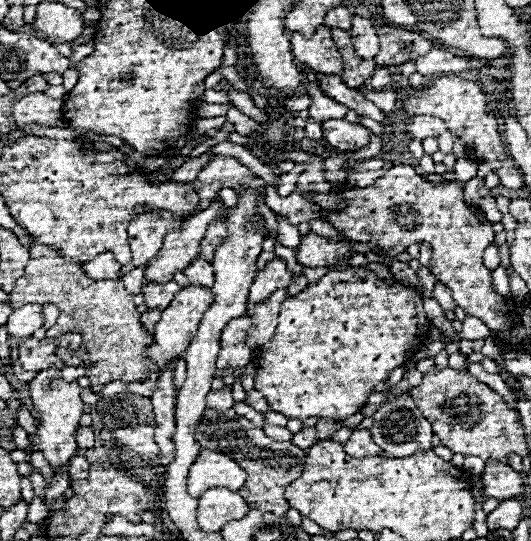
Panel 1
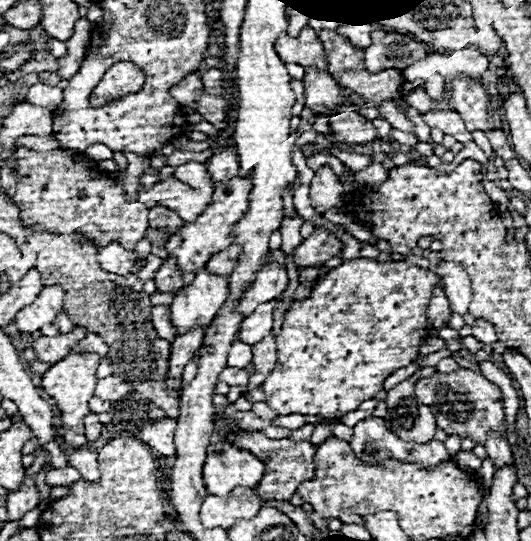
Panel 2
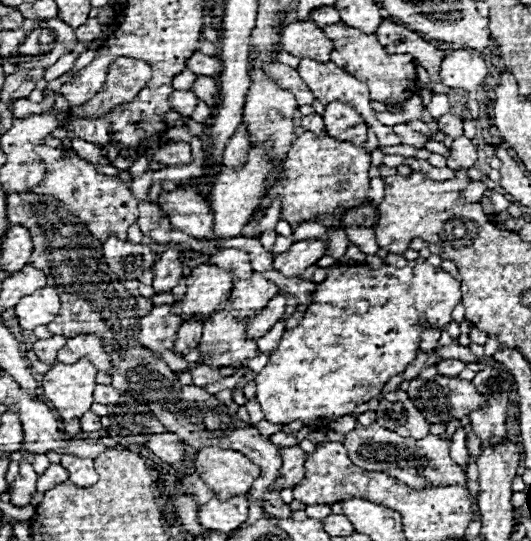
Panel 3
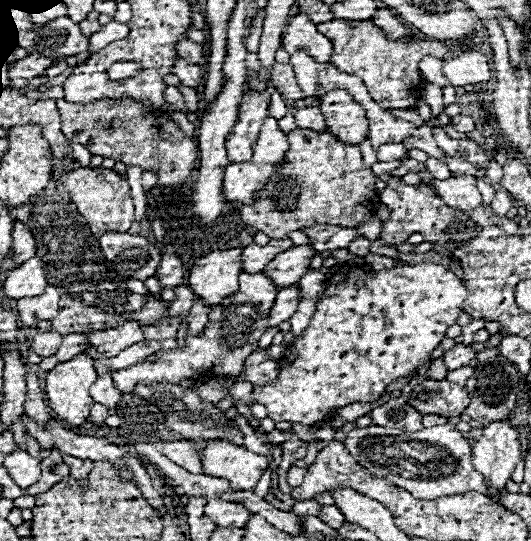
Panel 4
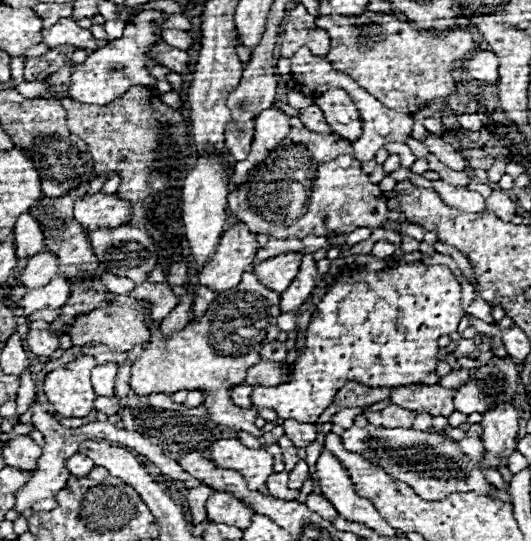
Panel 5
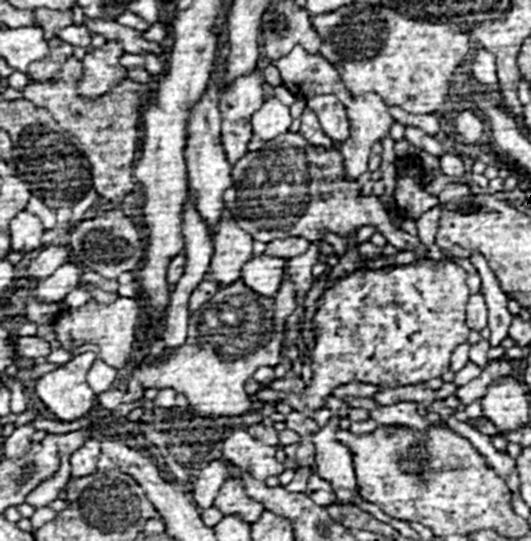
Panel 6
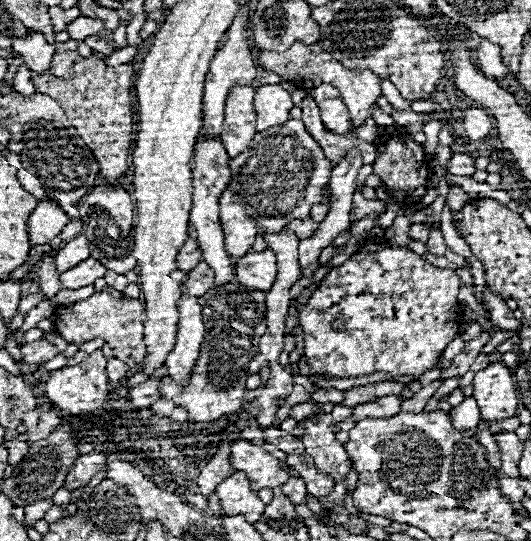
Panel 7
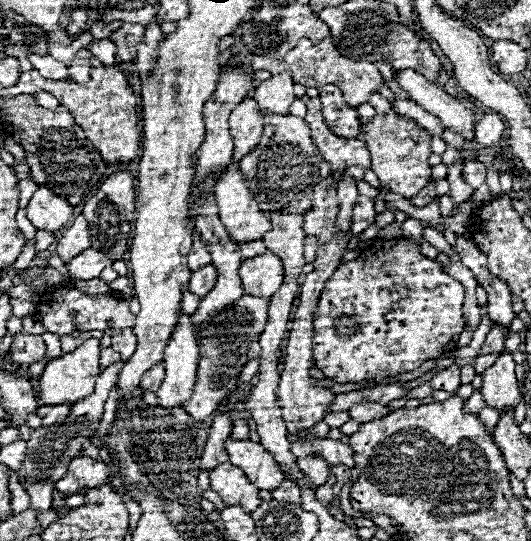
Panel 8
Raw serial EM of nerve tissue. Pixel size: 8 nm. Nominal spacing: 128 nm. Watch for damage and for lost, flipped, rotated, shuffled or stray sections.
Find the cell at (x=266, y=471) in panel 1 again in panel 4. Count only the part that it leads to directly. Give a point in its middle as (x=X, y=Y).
(x=295, y=477)

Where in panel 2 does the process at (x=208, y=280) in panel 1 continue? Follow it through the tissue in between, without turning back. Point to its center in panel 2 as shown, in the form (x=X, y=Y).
(x=223, y=263)

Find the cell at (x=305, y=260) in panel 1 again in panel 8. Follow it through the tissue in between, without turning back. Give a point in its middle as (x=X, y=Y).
(x=260, y=277)

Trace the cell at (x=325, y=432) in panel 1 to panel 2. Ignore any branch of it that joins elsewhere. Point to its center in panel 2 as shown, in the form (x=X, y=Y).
(x=324, y=430)

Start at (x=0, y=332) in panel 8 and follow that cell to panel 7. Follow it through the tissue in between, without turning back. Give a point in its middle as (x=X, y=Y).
(x=4, y=297)

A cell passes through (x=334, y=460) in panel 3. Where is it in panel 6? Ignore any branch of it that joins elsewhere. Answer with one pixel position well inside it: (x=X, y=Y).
(x=436, y=477)

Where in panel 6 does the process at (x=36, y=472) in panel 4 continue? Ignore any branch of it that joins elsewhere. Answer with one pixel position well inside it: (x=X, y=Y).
(x=18, y=444)

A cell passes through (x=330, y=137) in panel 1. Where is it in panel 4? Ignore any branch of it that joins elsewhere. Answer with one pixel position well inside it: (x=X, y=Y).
(x=345, y=118)

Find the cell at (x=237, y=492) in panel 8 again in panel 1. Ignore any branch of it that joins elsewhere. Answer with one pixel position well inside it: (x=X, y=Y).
(x=216, y=507)

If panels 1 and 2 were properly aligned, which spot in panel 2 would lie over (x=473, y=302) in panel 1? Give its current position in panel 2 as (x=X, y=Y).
(x=480, y=298)

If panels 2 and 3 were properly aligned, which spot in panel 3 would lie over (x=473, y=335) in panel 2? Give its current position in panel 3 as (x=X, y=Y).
(x=466, y=339)

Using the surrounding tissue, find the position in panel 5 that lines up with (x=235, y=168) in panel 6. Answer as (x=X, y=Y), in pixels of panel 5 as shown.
(x=241, y=165)

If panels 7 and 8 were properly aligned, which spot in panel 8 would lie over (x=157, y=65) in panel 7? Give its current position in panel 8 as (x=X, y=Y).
(x=163, y=69)

